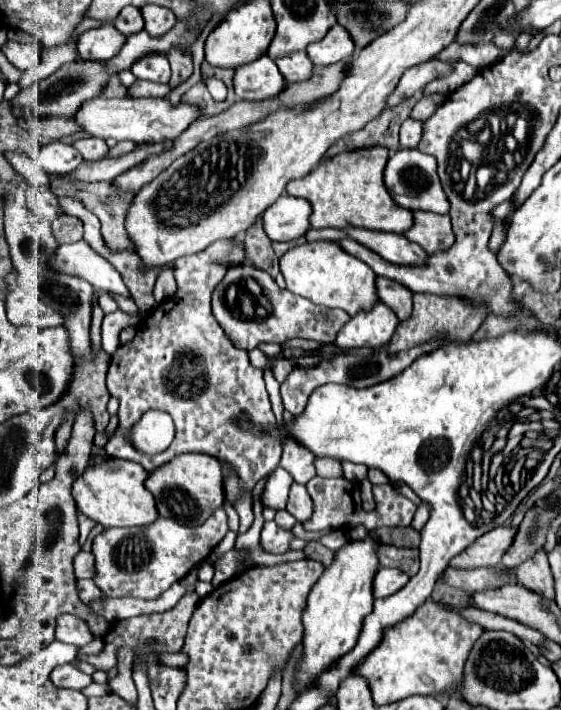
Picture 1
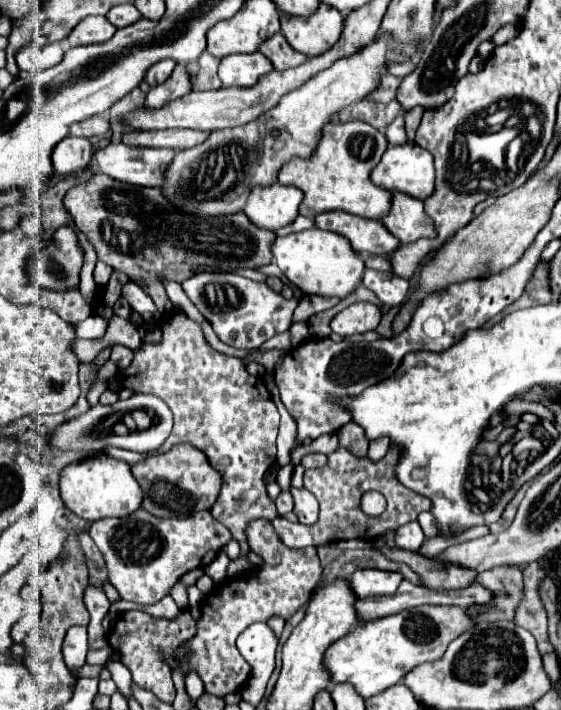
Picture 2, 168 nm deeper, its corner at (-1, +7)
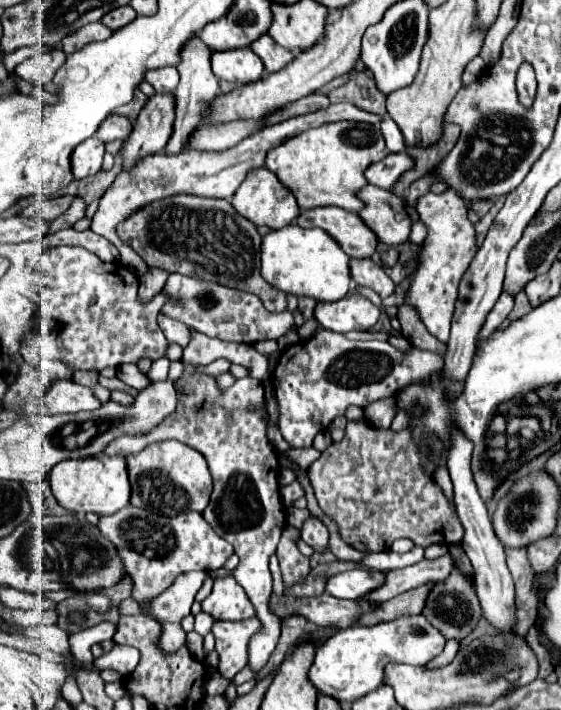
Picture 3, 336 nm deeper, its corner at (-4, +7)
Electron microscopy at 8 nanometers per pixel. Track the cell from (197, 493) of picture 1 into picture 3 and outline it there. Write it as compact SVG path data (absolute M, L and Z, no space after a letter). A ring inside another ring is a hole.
M169 439L169 441L159 441L157 445L147 445L145 449L141 449L141 453L133 453L127 457L127 471L129 471L131 505L133 507L143 507L143 509L149 509L149 511L165 515L165 517L175 517L183 511L199 511L201 513L209 503L213 481L211 481L211 475L207 469L207 461L205 461L205 457L201 457L201 453L197 453L195 449L187 447L181 441Z

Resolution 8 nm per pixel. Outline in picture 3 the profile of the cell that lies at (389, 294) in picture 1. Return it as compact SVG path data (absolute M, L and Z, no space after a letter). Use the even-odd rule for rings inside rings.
M351 259L349 273L357 285L373 289L381 299L395 291L395 283L383 273L381 265L375 265L371 259Z

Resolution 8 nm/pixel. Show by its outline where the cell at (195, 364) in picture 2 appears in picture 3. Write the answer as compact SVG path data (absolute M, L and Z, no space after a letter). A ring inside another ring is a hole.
M185 365L185 373L179 383L185 385L185 391L179 393L177 409L169 419L157 425L153 433L143 433L141 437L117 437L117 441L111 441L103 453L127 457L149 443L177 439L197 449L207 459L213 477L213 493L203 517L219 537L233 545L239 555L239 565L233 571L233 577L245 589L257 609L259 621L263 623L261 631L249 641L249 667L257 673L267 663L281 633L281 619L269 611L269 595L273 591L269 557L275 555L279 543L279 457L267 439L265 417L249 411L249 407L263 405L263 387L257 379L243 377L221 393L215 379L195 375L193 365Z

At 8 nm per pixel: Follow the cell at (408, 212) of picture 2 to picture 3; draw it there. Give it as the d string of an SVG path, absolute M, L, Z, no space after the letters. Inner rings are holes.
M365 185L365 189L357 191L357 197L365 203L359 217L377 235L379 243L401 245L409 239L411 219L397 195L387 189Z

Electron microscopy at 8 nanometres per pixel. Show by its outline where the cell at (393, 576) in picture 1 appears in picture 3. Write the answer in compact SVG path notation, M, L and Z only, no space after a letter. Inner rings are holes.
M353 569L353 571L345 571L329 577L325 589L329 595L337 599L359 599L365 593L383 585L383 581L385 581L385 575L379 571Z

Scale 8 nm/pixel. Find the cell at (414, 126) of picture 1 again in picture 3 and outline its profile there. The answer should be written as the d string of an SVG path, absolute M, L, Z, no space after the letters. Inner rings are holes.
M385 115L383 123L381 123L381 133L383 133L385 143L387 143L387 149L391 153L399 153L399 151L405 149L405 139L403 139L397 123L389 115Z

